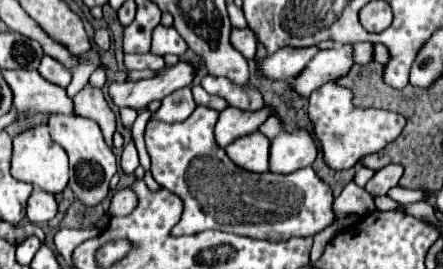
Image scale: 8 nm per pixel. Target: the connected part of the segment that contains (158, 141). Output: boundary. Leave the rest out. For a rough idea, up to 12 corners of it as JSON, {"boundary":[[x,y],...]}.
{"boundary":[[219,111],[145,129],[153,179],[183,201],[173,235],[267,241],[335,219],[311,167],[237,167]]}

